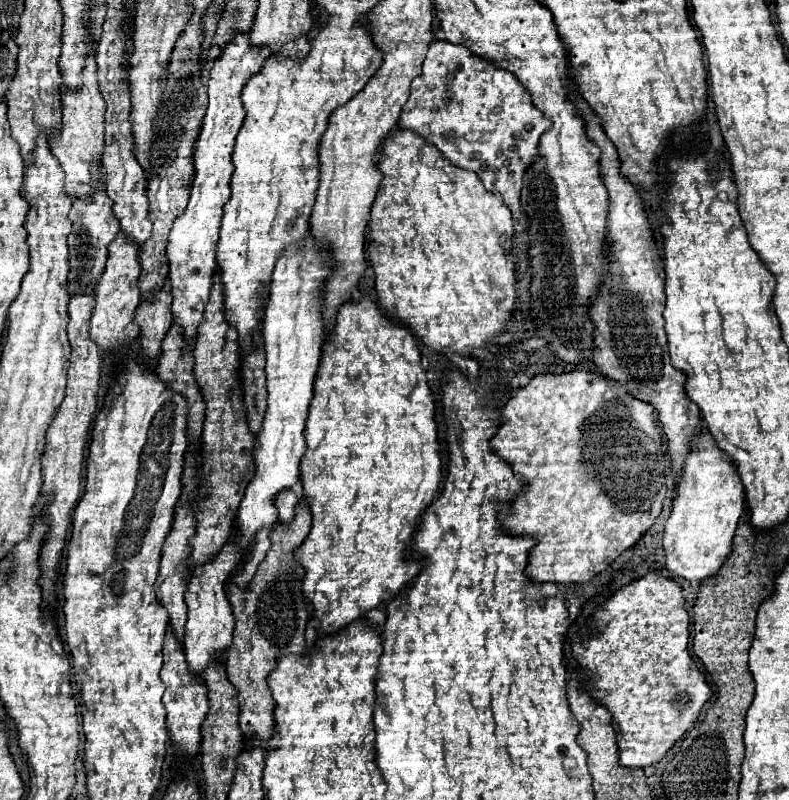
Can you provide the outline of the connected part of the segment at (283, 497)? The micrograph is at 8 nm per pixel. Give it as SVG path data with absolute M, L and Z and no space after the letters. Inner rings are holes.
M283 490L277 494L275 498L275 506L279 510L279 522L281 524L289 524L295 518L295 506L297 506L299 498L293 490Z

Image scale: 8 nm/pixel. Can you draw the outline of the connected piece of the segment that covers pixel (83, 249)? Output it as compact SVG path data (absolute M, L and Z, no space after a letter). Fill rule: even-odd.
M99 186L95 190L95 194L91 196L91 200L73 200L71 212L69 212L69 220L73 224L71 234L67 236L67 244L69 244L69 282L67 282L67 292L69 296L77 296L77 294L87 294L91 290L97 288L97 282L105 270L105 262L107 262L107 246L115 240L115 236L119 234L119 220L113 216L111 210L111 200L105 194L105 186Z

